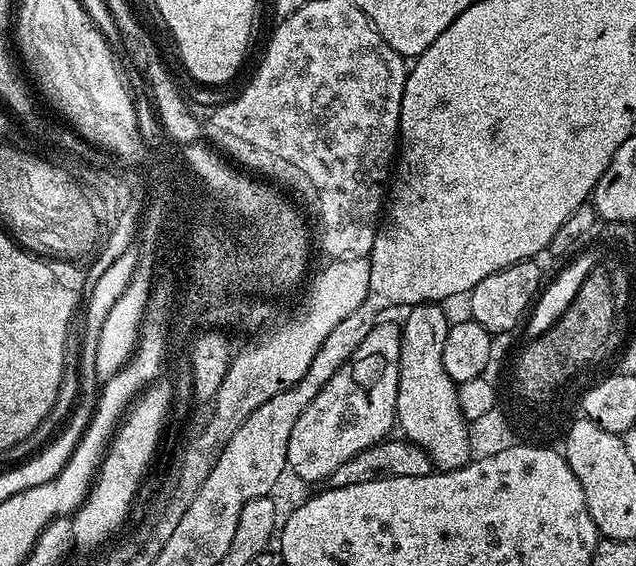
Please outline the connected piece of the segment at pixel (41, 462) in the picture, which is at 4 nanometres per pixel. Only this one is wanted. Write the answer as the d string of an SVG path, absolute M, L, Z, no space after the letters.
M133 242L122 252L121 256L111 264L107 271L102 273L94 288L88 292L82 318L86 322L86 335L81 352L81 364L79 366L79 390L76 404L72 407L71 414L63 427L63 430L40 452L34 454L26 460L26 482L34 478L34 482L39 488L45 487L48 480L54 479L64 468L64 464L70 462L71 454L75 451L76 444L79 443L80 436L86 431L91 418L95 414L96 404L98 403L98 391L100 383L96 376L96 351L97 341L100 340L101 329L104 328L105 317L108 316L116 301L123 295L125 288L131 282L131 276L135 274L135 268L140 265L140 245Z

